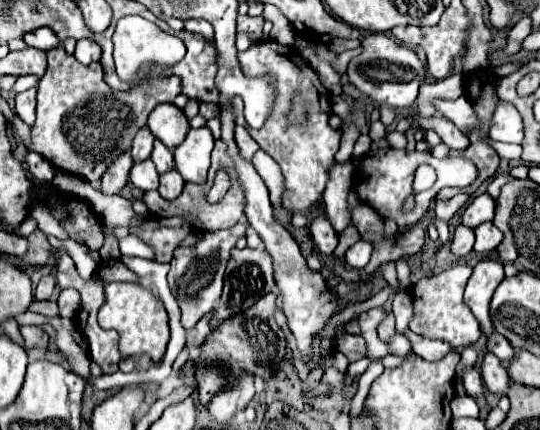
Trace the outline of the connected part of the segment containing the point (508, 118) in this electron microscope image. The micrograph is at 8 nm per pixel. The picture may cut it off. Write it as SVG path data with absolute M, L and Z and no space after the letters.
M499 101L497 109L489 123L489 139L503 143L521 143L523 141L523 123L515 105Z

